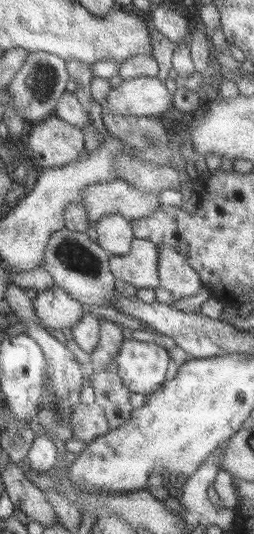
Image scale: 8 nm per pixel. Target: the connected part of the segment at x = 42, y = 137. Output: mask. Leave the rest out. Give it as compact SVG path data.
M56 114L50 115L34 128L23 140L34 162L45 168L61 167L80 158L84 150L82 130L74 128Z

